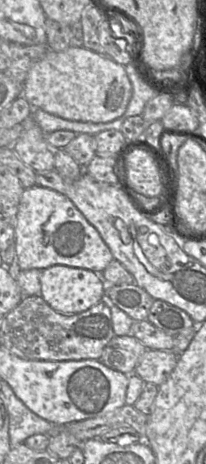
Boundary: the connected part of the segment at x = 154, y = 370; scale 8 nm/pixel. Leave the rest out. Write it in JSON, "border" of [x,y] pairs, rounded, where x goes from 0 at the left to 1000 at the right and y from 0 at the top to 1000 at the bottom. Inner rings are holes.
{"border":[[[714,752],[675,774],[650,804],[699,823],[791,828],[845,797],[869,765],[845,756]]]}

